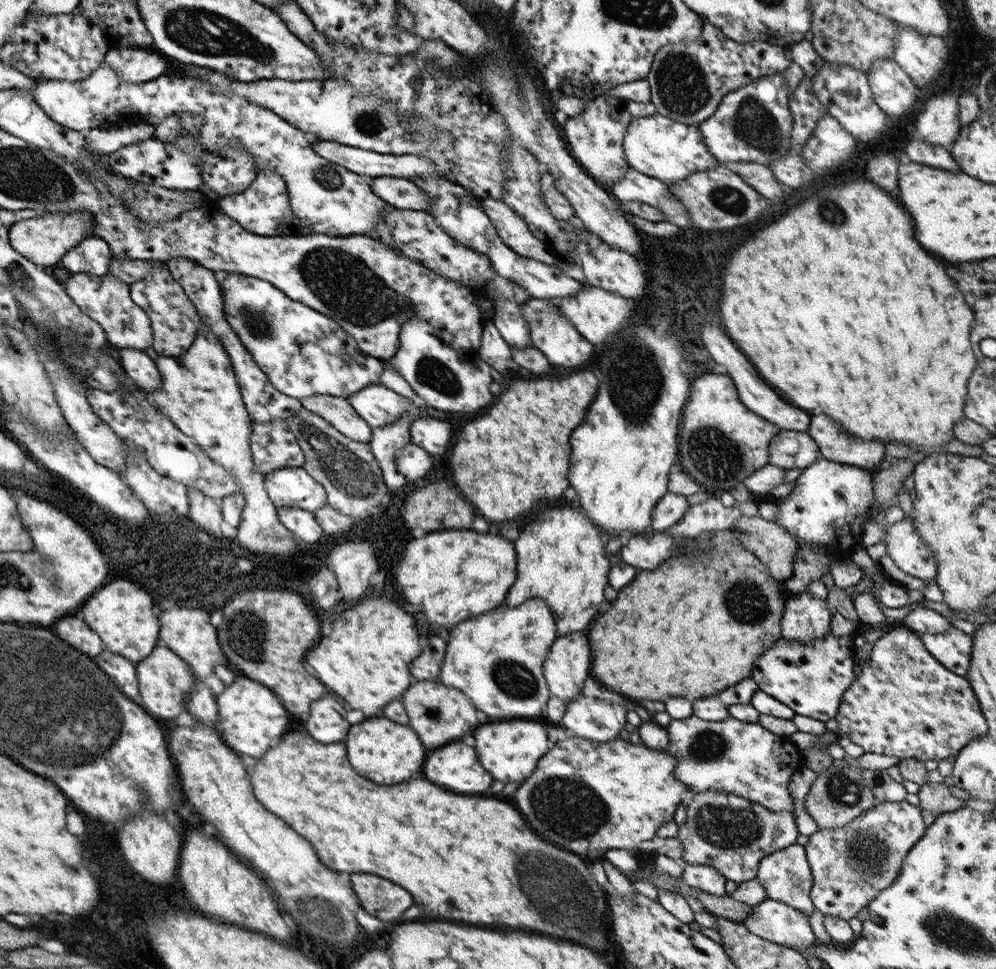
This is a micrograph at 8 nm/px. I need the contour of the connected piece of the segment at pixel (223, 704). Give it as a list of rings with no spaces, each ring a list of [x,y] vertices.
[[[237,678],[221,694],[215,696],[217,704],[217,718],[219,718],[219,734],[223,742],[239,754],[247,754],[251,758],[259,758],[271,748],[287,730],[287,712],[279,704],[279,700],[273,696],[271,690],[263,688],[261,684]]]

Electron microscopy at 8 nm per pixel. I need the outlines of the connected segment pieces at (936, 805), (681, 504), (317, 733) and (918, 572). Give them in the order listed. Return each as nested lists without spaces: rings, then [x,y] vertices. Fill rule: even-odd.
[[[925,782],[919,785],[917,790],[918,804],[933,815],[949,812],[963,806],[963,801],[949,793],[949,789],[943,783]]]
[[[667,492],[657,499],[651,511],[650,527],[653,531],[660,531],[673,526],[689,506],[685,496]]]
[[[315,700],[311,702],[307,712],[309,718],[305,722],[305,728],[309,732],[311,738],[315,738],[317,742],[329,744],[329,742],[341,742],[349,724],[345,722],[345,718],[331,708],[331,704],[335,704],[333,700]]]
[[[910,519],[892,523],[884,530],[882,539],[885,541],[885,554],[901,572],[923,581],[930,581],[935,576],[936,562],[914,531]]]

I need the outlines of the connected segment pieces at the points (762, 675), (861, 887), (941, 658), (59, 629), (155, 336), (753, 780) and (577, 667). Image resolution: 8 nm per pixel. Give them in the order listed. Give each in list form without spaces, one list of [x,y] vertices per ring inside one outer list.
[[[825,636],[802,643],[795,639],[779,638],[769,650],[761,652],[751,668],[750,677],[759,691],[788,706],[794,714],[814,718],[820,722],[833,719],[840,706],[840,698],[853,682],[855,647],[852,636]]]
[[[881,801],[856,816],[842,827],[819,829],[808,836],[804,845],[805,856],[811,868],[811,888],[809,898],[814,908],[823,915],[831,915],[844,921],[856,916],[857,911],[884,888],[887,888],[899,875],[907,852],[926,829],[918,805],[905,801]]]
[[[947,628],[943,634],[916,634],[927,653],[949,672],[964,677],[971,660],[971,641],[957,628]]]
[[[62,618],[55,622],[55,634],[69,646],[77,648],[87,656],[97,656],[103,651],[103,644],[97,634],[82,622],[81,618]]]
[[[155,260],[146,262],[151,263],[153,269],[141,280],[128,285],[129,298],[139,305],[149,317],[152,330],[150,346],[156,354],[162,357],[181,356],[196,337],[202,325],[201,318],[182,288],[173,280],[170,272],[163,268],[165,263]]]
[[[693,715],[671,719],[665,730],[668,735],[666,753],[676,758],[674,777],[693,794],[713,789],[749,799],[770,811],[787,811],[794,815],[787,783],[791,774],[803,766],[804,757],[789,736],[771,734],[758,723],[742,722],[733,717],[727,717],[721,722],[711,722]]]
[[[585,632],[555,637],[542,664],[548,691],[565,704],[575,698],[589,674],[589,646]]]

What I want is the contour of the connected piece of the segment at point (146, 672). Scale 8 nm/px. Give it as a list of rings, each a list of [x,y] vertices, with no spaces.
[[[155,646],[150,653],[149,656],[134,664],[139,696],[145,712],[153,714],[157,718],[175,718],[181,712],[183,712],[181,716],[184,716],[189,693],[194,689],[194,674],[191,672],[190,666],[167,647]]]

